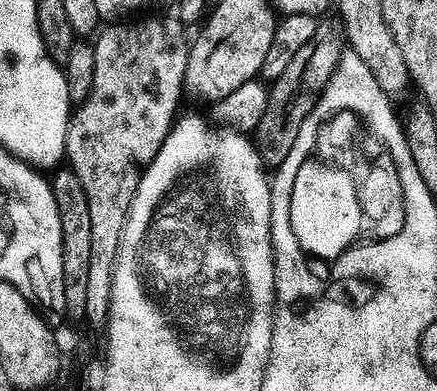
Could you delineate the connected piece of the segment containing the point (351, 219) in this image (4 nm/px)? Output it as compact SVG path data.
M301 159L301 165L293 176L293 182L289 191L289 232L293 238L297 238L297 250L309 248L309 256L333 256L343 246L345 250L351 246L351 238L357 236L357 226L363 217L363 208L359 202L359 190L357 180L351 176L347 182L337 176L343 172L333 172L323 166L323 162L305 162Z

